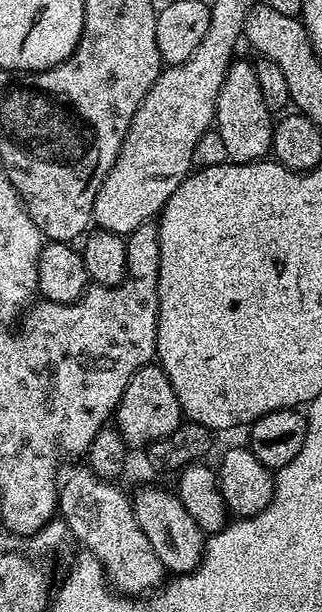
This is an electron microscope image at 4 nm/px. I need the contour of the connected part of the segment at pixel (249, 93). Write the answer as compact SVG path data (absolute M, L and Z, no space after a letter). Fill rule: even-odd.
M232 62L225 73L221 93L217 93L214 126L225 145L225 153L230 162L257 163L266 160L273 151L273 112L265 105L265 97L261 97L261 85L257 81L254 62L239 62Z

